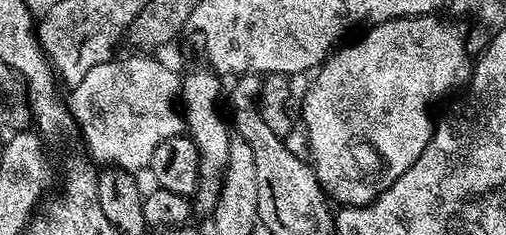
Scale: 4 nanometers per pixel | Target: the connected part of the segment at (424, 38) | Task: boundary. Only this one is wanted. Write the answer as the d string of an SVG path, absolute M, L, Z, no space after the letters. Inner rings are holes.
M440 16L392 18L388 22L369 25L357 42L333 50L311 75L312 83L304 94L298 118L304 121L304 130L308 133L316 178L329 199L337 198L344 206L375 202L381 190L394 184L394 180L422 156L426 144L432 139L432 105L443 94L450 93L455 86L463 87L471 79L474 62L464 51L463 32L454 23L436 17ZM344 138L364 138L360 146L360 166L364 169L361 174L344 174L344 162L336 158L336 146L342 145Z

